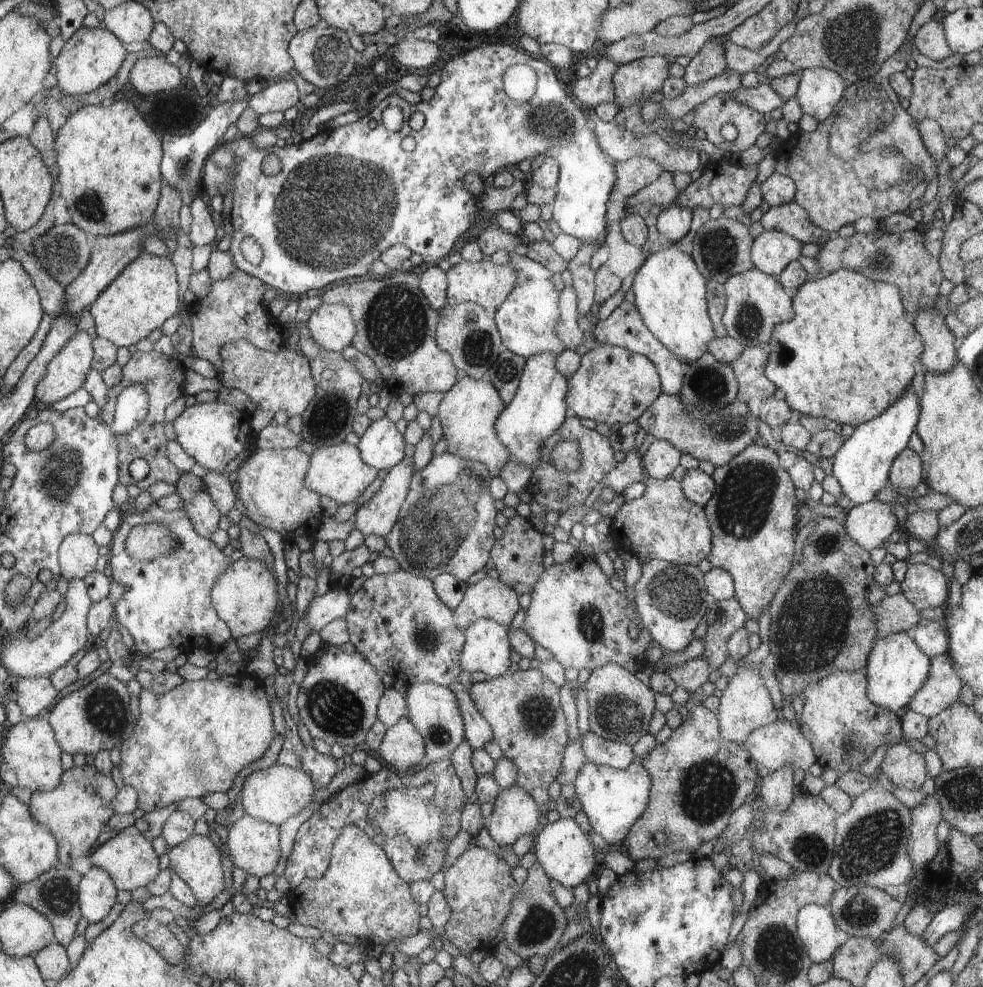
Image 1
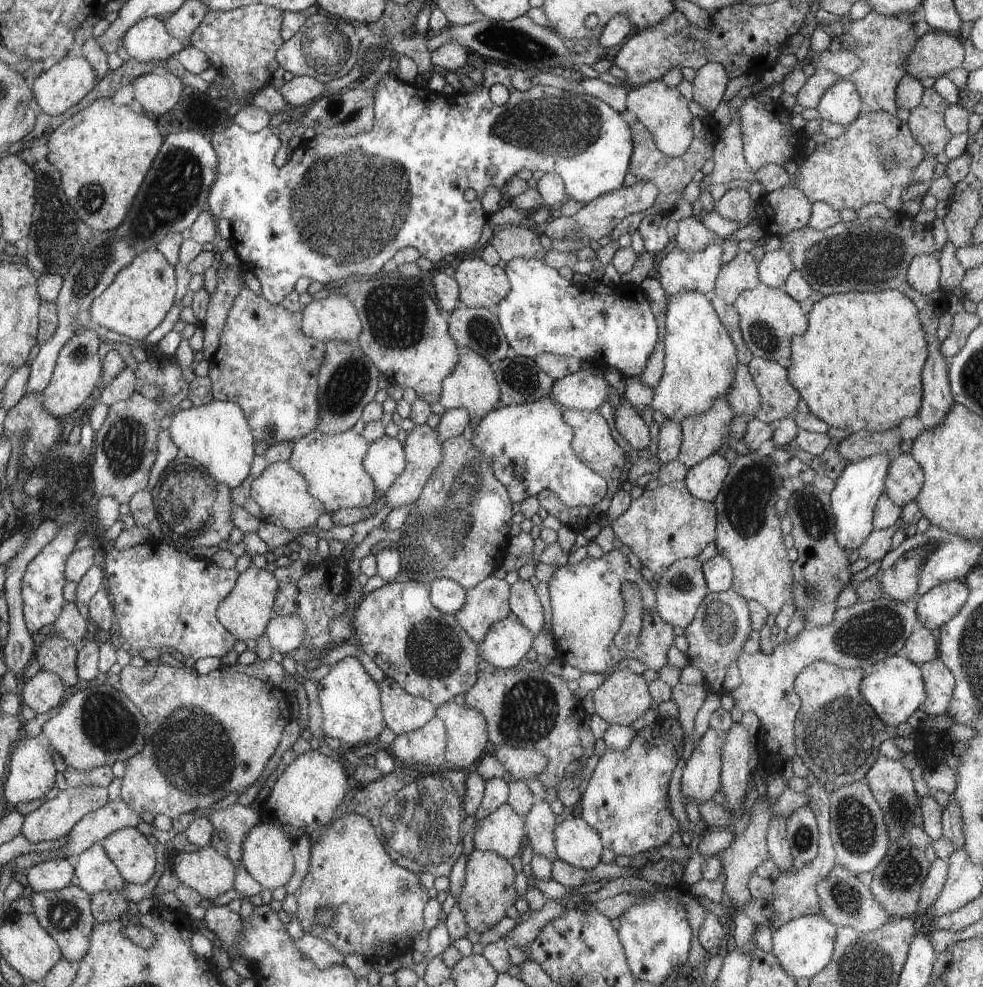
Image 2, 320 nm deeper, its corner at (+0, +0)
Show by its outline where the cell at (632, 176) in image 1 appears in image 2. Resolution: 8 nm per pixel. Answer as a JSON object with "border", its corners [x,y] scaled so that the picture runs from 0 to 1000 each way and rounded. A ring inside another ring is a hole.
{"border":[[[649,182],[647,186],[625,195],[620,195],[608,200],[605,204],[598,205],[580,220],[560,221],[558,224],[550,229],[550,235],[558,240],[561,243],[573,243],[574,239],[596,239],[599,244],[608,244],[613,239],[620,239],[621,235],[635,223],[635,221],[641,220],[643,217],[654,215],[661,212],[661,209],[665,209],[668,205],[669,188],[665,188],[663,184],[657,184],[657,182]]]}

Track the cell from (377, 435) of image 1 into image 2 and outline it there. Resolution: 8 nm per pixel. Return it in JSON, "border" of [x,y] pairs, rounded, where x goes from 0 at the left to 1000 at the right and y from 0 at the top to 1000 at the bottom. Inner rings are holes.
{"border":[[[392,441],[376,450],[370,472],[384,489],[384,494],[389,502],[411,479],[411,472],[415,471],[411,458],[412,452],[409,452],[403,443]]]}

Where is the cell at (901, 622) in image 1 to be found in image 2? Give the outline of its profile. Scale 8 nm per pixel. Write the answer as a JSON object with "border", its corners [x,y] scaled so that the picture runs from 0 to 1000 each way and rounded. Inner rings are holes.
{"border":[[[893,606],[893,608],[884,610],[872,610],[865,616],[855,616],[850,620],[848,630],[844,634],[832,634],[816,638],[812,644],[798,648],[796,652],[787,656],[785,663],[759,663],[753,670],[755,694],[745,700],[747,705],[747,717],[752,717],[756,721],[768,720],[773,728],[773,741],[769,747],[769,764],[773,764],[768,773],[773,776],[785,776],[787,774],[800,774],[806,772],[809,787],[819,788],[823,779],[814,769],[810,761],[810,729],[815,719],[816,709],[814,703],[810,701],[808,693],[812,683],[828,670],[846,672],[857,678],[884,678],[894,670],[900,669],[908,664],[915,664],[916,659],[926,646],[926,642],[935,635],[934,622],[932,622],[929,613],[918,610],[910,610],[905,606]]]}

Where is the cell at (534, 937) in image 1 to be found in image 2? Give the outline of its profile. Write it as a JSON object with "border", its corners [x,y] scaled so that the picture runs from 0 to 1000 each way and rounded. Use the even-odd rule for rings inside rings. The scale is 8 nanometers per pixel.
{"border":[[[550,811],[547,815],[543,815],[539,823],[535,825],[535,834],[537,835],[538,855],[543,861],[543,866],[547,865],[564,872],[567,869],[563,851],[566,827],[558,814]]]}

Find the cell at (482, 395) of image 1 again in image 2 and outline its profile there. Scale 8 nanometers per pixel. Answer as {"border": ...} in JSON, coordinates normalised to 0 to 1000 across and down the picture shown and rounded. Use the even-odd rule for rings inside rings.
{"border":[[[472,355],[468,370],[449,388],[449,393],[448,410],[454,416],[468,413],[474,415],[481,429],[493,424],[510,405],[509,389],[506,387],[503,370],[478,355]]]}

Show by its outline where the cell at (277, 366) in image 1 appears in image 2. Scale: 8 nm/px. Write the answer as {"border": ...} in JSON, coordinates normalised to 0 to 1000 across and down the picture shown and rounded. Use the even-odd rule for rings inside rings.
{"border":[[[250,290],[246,294],[244,300],[238,306],[236,313],[233,315],[232,325],[230,326],[229,333],[226,334],[224,343],[224,350],[222,351],[220,361],[214,364],[214,376],[212,377],[212,383],[215,387],[215,397],[217,405],[220,406],[234,406],[245,412],[245,415],[252,421],[253,432],[258,436],[258,441],[261,442],[264,448],[269,448],[273,453],[279,450],[287,448],[301,448],[311,443],[311,440],[318,439],[322,436],[323,421],[326,421],[326,409],[323,409],[323,379],[330,367],[331,348],[317,343],[309,336],[309,330],[307,330],[309,316],[307,314],[303,316],[295,316],[291,314],[289,310],[278,309],[274,307],[274,304],[262,299],[260,296],[253,294]]]}

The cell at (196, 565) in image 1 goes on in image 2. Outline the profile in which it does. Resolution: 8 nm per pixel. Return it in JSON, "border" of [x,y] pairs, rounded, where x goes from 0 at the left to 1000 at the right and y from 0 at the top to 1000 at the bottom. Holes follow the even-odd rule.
{"border":[[[155,547],[126,557],[116,553],[108,561],[107,570],[110,602],[129,657],[137,657],[141,661],[150,657],[165,658],[168,662],[180,660],[188,668],[193,666],[199,670],[211,666],[224,668],[238,658],[239,645],[221,626],[224,610],[240,596],[240,586],[244,585],[238,575],[229,578],[216,566],[194,565],[170,550]]]}

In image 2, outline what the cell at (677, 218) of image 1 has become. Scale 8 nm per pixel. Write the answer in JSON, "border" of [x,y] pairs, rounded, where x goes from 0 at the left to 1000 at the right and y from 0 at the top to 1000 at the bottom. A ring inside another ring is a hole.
{"border":[[[707,218],[690,225],[690,236],[687,242],[690,251],[696,253],[696,255],[717,253],[724,243],[726,245],[736,245],[736,241],[720,233]]]}

